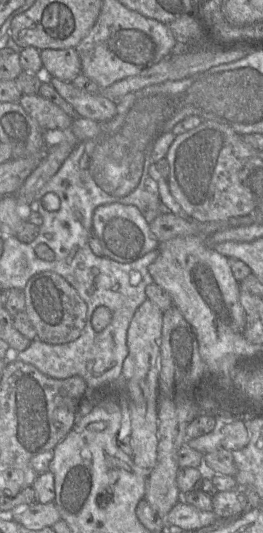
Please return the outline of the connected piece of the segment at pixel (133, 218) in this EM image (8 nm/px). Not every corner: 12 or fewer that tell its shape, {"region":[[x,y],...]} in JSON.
{"region":[[95,209],[104,256],[133,262],[160,244],[139,209]]}

